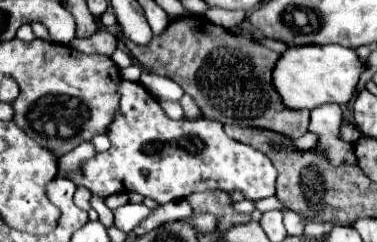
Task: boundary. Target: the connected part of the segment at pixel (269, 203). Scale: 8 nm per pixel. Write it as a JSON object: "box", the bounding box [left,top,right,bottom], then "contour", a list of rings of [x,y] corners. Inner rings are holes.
{"box":[255,196,287,213],"contour":[[[272,196],[272,197],[255,201],[255,206],[262,213],[266,211],[271,211],[271,210],[281,211],[281,210],[287,209],[287,207],[284,204],[278,201],[276,196]]]}

